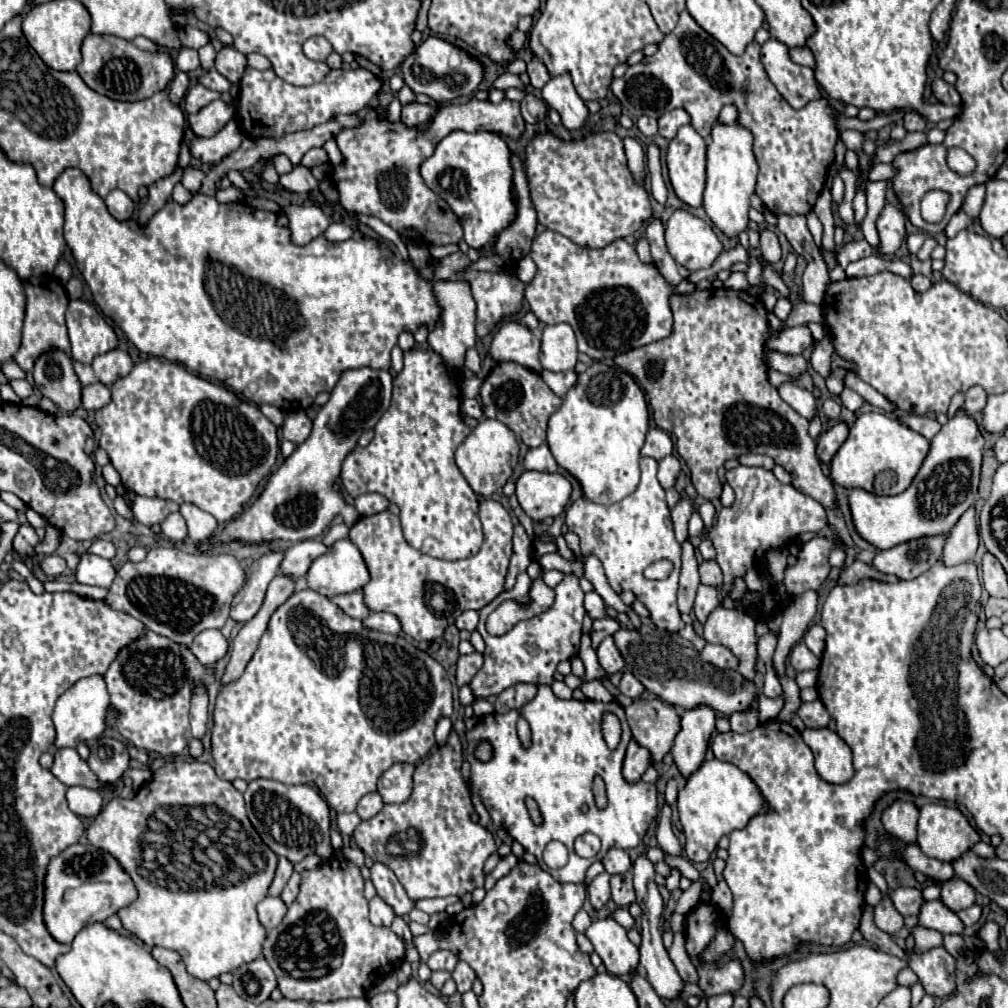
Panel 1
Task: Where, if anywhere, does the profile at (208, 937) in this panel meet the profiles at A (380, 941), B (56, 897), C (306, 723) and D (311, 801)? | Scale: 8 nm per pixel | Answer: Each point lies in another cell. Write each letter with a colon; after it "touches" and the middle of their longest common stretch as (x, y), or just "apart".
A: touches (263, 942)
B: touches (121, 867)
C: touches (218, 775)
D: touches (255, 830)

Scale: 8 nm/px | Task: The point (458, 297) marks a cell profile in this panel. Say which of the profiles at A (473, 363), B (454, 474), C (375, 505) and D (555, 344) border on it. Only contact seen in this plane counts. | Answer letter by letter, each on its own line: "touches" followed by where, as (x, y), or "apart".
A: touches (465, 354)
B: touches (442, 359)
C: apart
D: apart

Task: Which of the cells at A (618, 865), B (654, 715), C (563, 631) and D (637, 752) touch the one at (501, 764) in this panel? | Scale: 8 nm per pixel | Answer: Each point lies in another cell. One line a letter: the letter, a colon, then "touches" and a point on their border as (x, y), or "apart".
A: touches (612, 847)
B: touches (627, 724)
C: touches (485, 715)
D: touches (622, 765)

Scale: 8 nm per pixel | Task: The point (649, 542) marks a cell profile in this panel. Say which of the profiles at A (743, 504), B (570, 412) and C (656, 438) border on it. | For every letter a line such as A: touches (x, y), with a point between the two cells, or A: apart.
A: apart
B: touches (625, 496)
C: touches (649, 457)

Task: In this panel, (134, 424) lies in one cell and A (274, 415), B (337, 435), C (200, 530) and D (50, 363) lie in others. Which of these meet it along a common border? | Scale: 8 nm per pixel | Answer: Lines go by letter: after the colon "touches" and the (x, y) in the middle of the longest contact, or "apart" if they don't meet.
A: touches (268, 419)
B: touches (238, 515)
C: touches (201, 509)
D: apart

